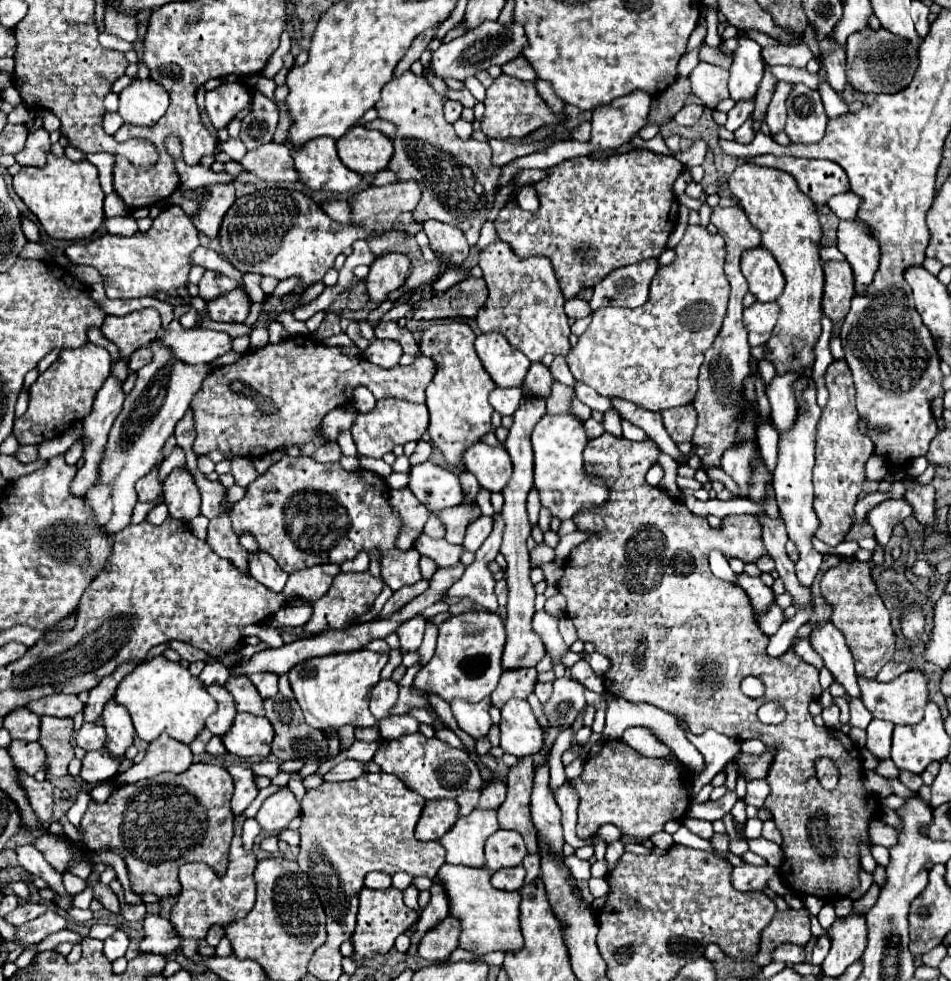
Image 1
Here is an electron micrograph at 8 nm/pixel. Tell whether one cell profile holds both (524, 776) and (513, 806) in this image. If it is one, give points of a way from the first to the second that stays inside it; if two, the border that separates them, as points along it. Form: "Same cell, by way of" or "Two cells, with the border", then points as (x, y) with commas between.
Same cell, by way of (526, 792)

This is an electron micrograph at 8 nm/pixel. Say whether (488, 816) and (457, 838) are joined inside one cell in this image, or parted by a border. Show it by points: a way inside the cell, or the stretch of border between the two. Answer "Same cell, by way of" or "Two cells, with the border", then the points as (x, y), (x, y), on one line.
Same cell, by way of (474, 828)

